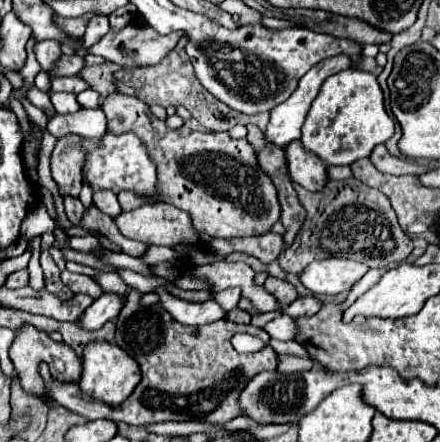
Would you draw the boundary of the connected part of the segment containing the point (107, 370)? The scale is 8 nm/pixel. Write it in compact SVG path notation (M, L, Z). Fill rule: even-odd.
M93 340L83 350L83 376L79 380L79 388L87 394L91 394L97 400L107 402L109 406L119 406L123 400L129 398L129 394L135 390L135 386L141 380L141 370L137 362L123 352L117 344L109 344L105 340Z

